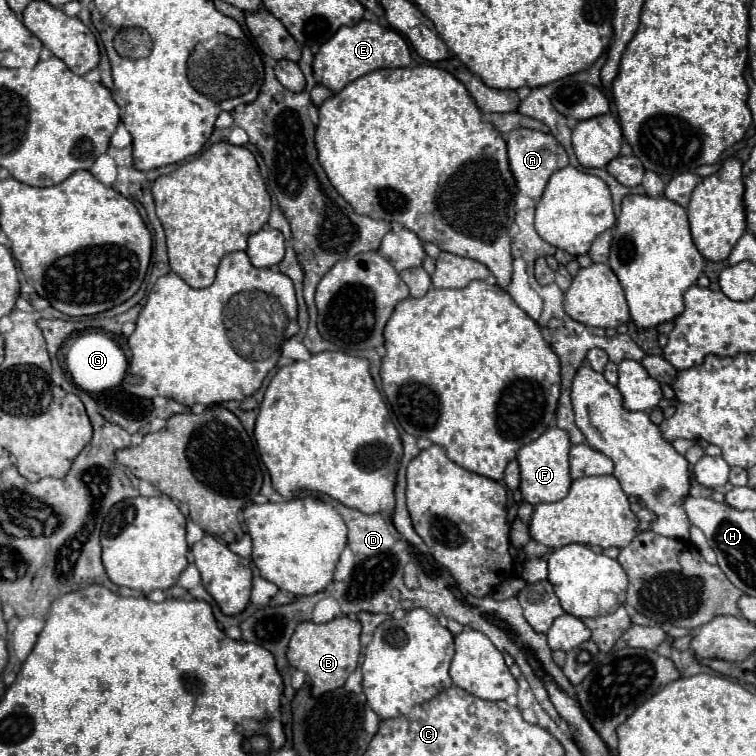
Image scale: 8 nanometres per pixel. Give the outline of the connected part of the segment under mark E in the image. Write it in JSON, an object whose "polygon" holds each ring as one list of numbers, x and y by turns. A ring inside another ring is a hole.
{"polygon":[[362,20,356,26,342,26,316,54,314,58,314,72,322,78,324,84,332,92,340,92,346,84,354,82,356,78,370,74,378,68,402,68,410,66,412,54,408,42,402,38,400,32,394,28,380,26,376,22]]}

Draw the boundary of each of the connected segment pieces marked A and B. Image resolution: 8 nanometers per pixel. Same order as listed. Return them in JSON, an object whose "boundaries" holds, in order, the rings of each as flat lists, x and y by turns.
{"boundaries":[[[516,128,510,134,506,134,506,142,508,142,508,158,510,158,510,166,512,166,518,190,534,200,542,196,550,174,558,168,568,166,568,154,552,134,532,130,532,128]],[[338,616,326,624,300,622,288,646,288,662,296,670,308,674,312,682,312,696,320,696,328,690,344,686,346,678,356,670,360,656,360,622,350,620,348,616]]]}

